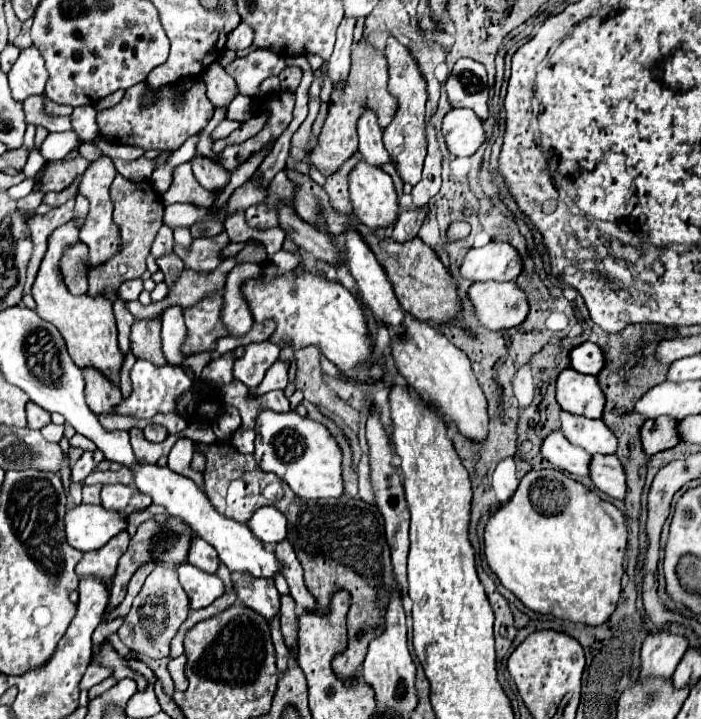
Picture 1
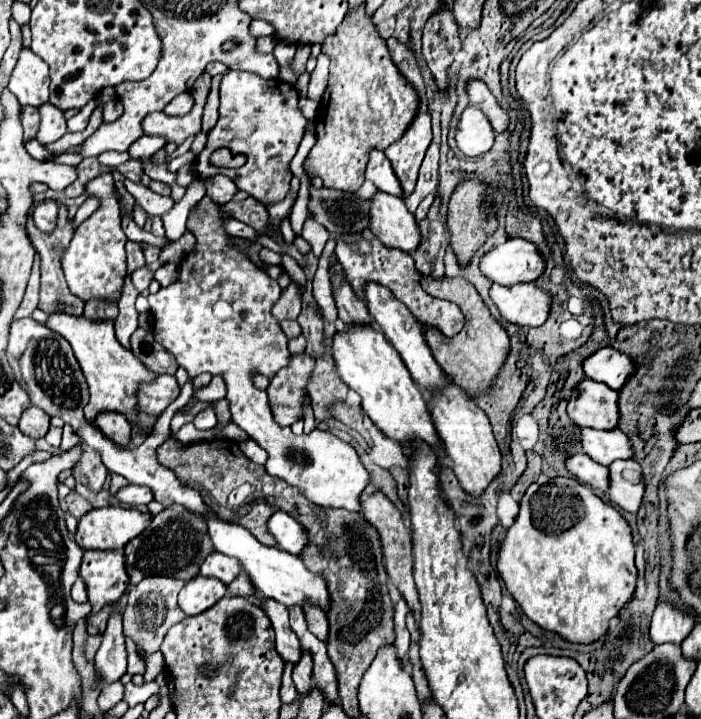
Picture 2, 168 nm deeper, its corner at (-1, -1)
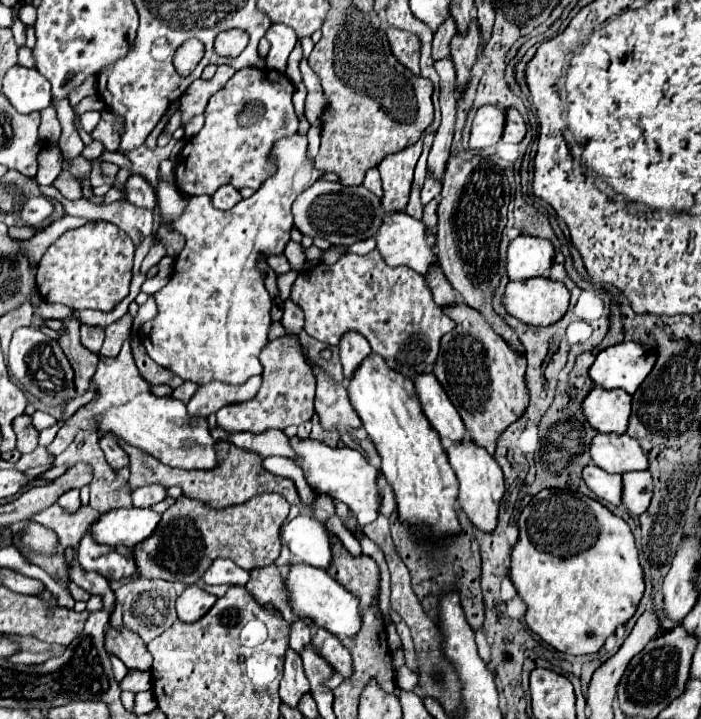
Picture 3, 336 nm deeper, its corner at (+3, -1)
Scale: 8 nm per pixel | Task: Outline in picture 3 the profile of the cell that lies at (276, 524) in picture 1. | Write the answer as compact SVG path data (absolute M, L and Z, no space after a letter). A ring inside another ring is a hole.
M303 511L299 517L295 517L283 529L283 539L299 563L307 563L325 571L331 567L329 533L313 515Z

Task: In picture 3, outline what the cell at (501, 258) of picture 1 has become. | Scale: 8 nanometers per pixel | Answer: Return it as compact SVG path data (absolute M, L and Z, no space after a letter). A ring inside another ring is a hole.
M519 235L507 251L507 275L511 281L545 275L553 265L553 245L549 239Z

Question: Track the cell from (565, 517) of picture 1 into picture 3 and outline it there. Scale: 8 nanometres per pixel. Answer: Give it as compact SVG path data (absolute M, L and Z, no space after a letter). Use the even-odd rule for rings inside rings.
M545 489L523 509L519 519L519 541L511 553L509 575L517 593L527 603L527 627L553 649L569 655L597 653L607 637L633 617L645 591L643 569L629 525L599 501L563 489Z

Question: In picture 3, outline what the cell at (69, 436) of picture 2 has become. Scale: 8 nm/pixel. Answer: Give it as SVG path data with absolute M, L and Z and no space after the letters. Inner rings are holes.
M92 385L86 394L83 394L82 396L78 396L75 399L71 400L67 403L64 410L64 418L71 417L81 406L89 403L93 399L96 398L96 388Z

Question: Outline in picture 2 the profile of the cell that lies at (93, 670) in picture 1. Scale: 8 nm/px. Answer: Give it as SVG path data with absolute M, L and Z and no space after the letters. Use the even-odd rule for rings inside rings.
M111 615L107 631L103 633L103 643L95 657L97 675L105 683L113 683L121 679L127 671L127 653L125 653L125 637L121 631L121 615Z

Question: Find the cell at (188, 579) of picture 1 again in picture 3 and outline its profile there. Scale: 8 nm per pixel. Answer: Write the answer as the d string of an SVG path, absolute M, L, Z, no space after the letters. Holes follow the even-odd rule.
M189 585L177 599L177 615L183 623L195 623L199 621L213 605L215 595L203 591L199 585Z

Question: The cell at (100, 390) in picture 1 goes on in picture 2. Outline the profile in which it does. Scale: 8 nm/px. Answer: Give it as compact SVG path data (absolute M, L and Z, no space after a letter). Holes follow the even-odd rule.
M101 411L95 419L97 427L109 435L117 445L127 445L131 439L131 425L123 413L115 411Z

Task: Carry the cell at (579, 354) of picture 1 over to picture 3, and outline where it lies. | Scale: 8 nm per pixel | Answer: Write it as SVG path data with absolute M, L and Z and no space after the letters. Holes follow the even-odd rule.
M623 341L619 345L603 349L589 369L589 375L599 387L619 387L633 395L653 369L655 361L657 351L653 347L641 345L637 341Z

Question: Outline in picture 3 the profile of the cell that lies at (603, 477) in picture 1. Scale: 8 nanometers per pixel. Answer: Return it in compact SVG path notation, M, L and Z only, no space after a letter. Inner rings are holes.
M649 471L623 475L623 505L631 515L645 513L651 495L653 495L653 477Z

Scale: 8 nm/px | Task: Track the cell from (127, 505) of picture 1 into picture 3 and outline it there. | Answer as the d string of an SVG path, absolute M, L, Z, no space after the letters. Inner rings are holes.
M153 483L153 485L145 485L145 487L133 491L133 505L135 507L151 507L151 505L163 501L165 497L167 497L167 487Z

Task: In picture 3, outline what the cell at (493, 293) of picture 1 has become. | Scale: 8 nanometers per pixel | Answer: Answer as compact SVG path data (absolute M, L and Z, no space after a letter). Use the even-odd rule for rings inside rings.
M533 277L525 281L511 281L505 293L509 315L527 325L553 325L569 307L569 289L561 281L547 277Z

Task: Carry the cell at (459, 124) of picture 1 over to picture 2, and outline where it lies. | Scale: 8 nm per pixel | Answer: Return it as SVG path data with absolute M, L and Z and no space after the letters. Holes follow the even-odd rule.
M469 105L457 123L455 141L467 157L479 157L493 147L495 131L483 113Z

